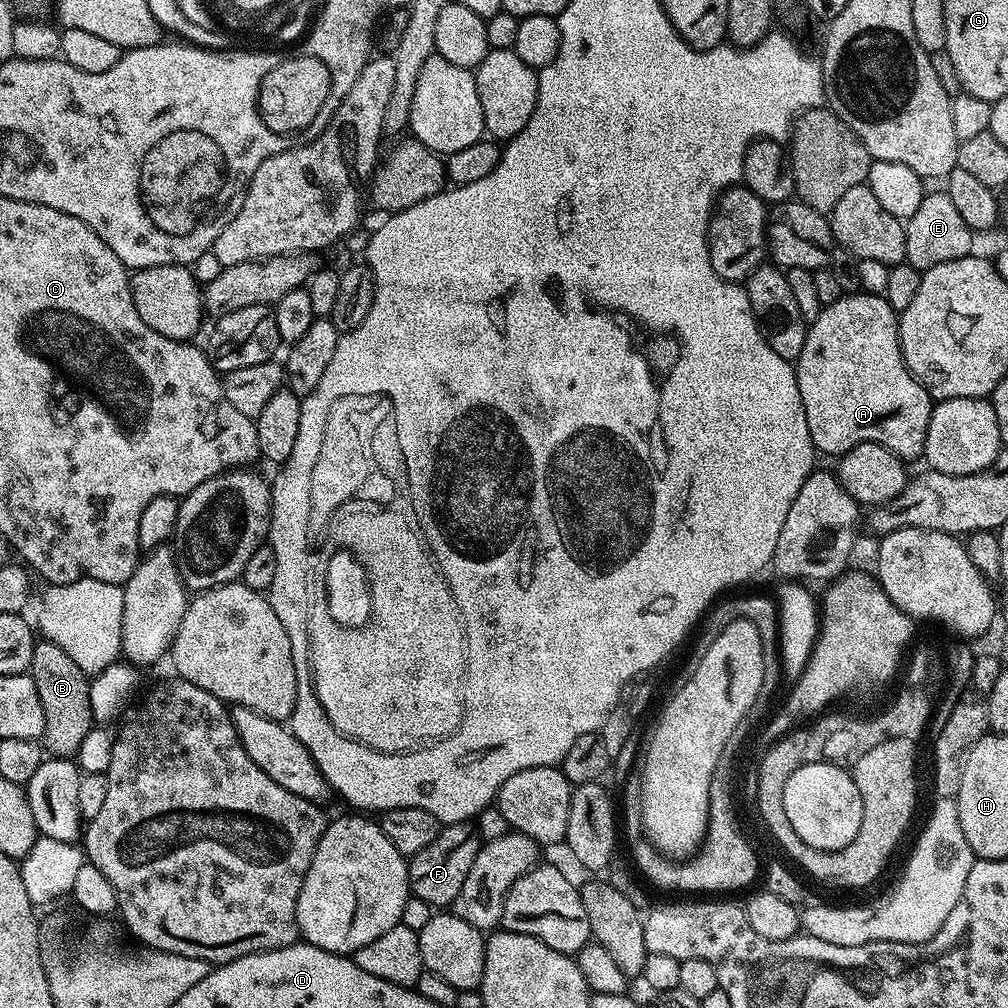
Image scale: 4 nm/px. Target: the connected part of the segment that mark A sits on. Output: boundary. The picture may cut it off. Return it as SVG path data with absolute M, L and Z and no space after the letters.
M856 290L856 293L845 294L838 298L838 302L825 304L821 307L818 318L808 324L808 333L806 334L806 346L802 346L802 354L794 361L796 377L798 378L798 394L802 394L802 406L806 410L806 426L810 426L810 438L812 445L815 446L817 453L833 458L839 458L845 452L849 452L854 446L874 442L881 444L884 448L890 449L896 456L905 462L911 462L912 459L923 457L924 447L926 446L926 430L930 426L930 414L934 407L934 401L929 396L928 391L912 377L912 371L906 366L904 355L900 349L900 322L898 313L886 302L883 296L876 296L872 292Z

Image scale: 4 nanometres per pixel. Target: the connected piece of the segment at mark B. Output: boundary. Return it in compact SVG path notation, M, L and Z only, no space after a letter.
M45 640L33 645L28 674L35 683L46 716L42 737L45 751L57 759L73 757L94 726L89 698L90 678L80 666L71 661L71 657L60 646Z

